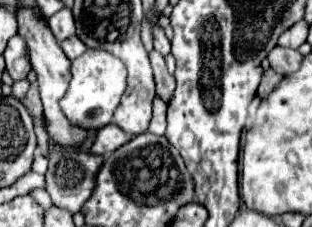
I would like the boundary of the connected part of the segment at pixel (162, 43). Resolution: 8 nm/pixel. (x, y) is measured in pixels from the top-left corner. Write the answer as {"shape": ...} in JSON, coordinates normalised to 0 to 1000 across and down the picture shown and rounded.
{"shape":[[[494,115],[494,211],[526,247],[545,238],[545,176],[526,159],[526,132],[513,115]]]}

